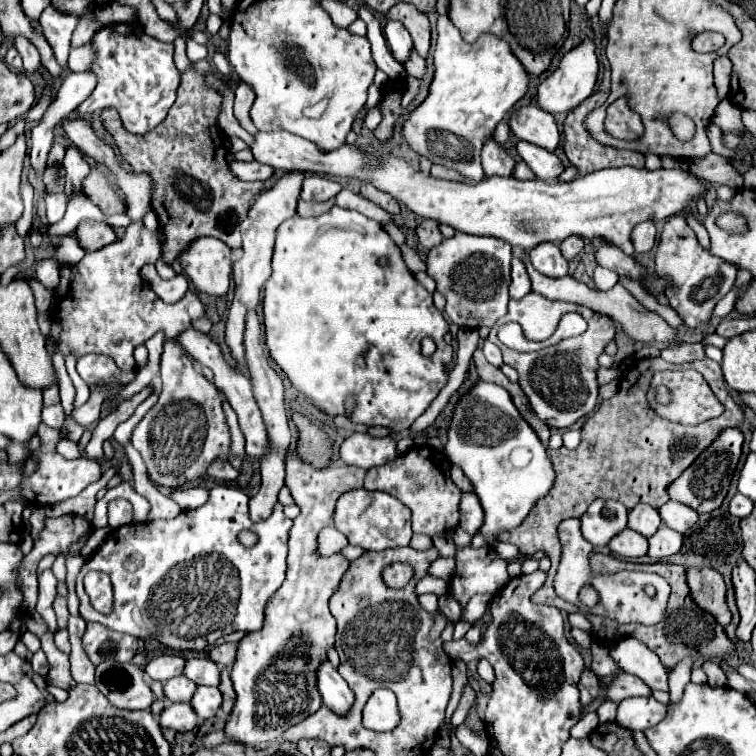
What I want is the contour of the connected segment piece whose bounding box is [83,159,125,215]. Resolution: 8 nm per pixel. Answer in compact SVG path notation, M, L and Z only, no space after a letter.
M87 159L91 169L91 175L83 181L83 191L85 195L105 213L105 215L115 215L115 213L125 213L125 201L115 193L115 189L107 183L103 173L97 169L97 163L93 159Z

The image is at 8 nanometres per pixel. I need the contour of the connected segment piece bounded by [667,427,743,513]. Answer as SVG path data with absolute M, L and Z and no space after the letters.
M733 427L733 429L723 429L719 437L721 439L715 439L673 483L669 483L667 495L671 501L681 501L699 513L711 513L713 509L717 509L723 503L727 489L731 485L731 477L741 457L743 433Z

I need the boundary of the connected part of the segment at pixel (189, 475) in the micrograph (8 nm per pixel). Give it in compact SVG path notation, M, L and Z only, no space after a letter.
M167 339L163 345L161 379L163 387L157 403L133 429L133 447L143 457L151 479L185 479L185 483L197 481L207 473L207 467L213 459L227 459L231 445L219 391L213 383L209 383L201 373L193 369L193 359L175 339Z

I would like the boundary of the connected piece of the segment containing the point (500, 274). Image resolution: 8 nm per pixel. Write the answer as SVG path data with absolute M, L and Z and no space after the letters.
M457 231L451 239L443 239L443 243L429 251L427 273L435 279L437 291L445 295L445 313L455 325L467 329L493 327L497 317L505 315L511 283L511 245L503 239Z

